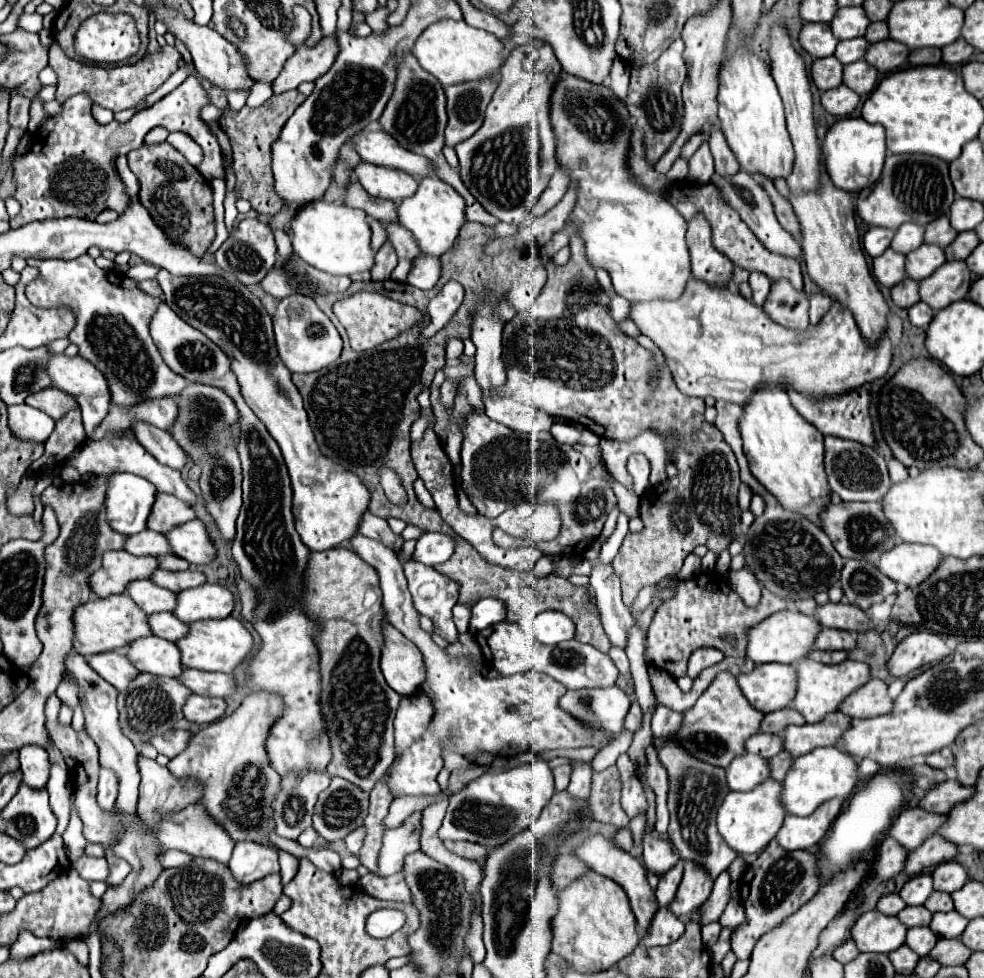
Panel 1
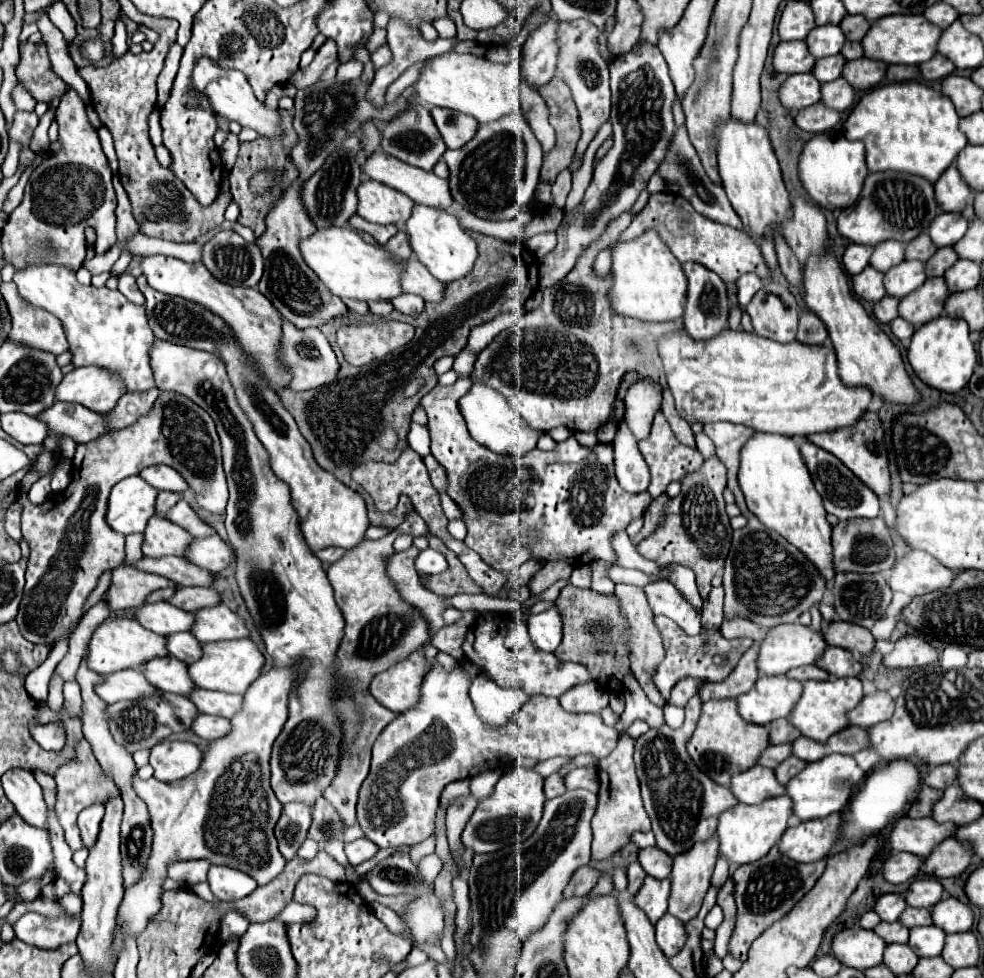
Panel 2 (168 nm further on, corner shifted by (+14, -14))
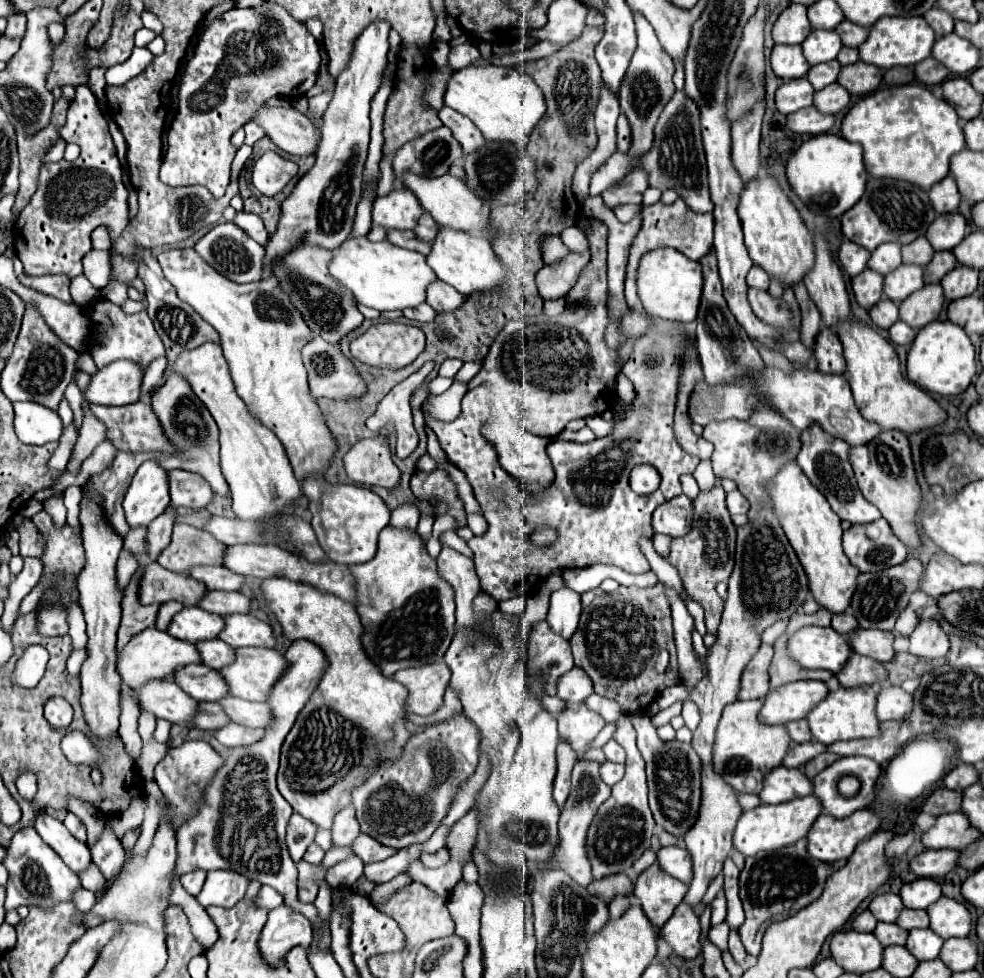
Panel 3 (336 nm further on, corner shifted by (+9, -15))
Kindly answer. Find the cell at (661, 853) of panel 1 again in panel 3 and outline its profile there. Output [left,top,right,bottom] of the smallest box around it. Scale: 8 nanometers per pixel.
[658,846,692,884]

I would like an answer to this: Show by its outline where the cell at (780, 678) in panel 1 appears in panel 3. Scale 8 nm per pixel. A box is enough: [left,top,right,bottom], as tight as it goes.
[760,680,828,724]

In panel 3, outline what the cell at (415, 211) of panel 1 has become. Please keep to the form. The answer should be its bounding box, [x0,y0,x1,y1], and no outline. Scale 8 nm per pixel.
[428,228,508,296]

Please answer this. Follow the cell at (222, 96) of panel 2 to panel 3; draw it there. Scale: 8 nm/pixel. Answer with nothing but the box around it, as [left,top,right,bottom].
[254,106,320,156]

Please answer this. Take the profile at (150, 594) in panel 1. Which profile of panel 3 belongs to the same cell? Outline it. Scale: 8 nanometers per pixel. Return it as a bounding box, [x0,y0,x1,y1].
[168,606,224,644]

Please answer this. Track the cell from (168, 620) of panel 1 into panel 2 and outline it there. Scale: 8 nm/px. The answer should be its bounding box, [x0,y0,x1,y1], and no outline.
[165,633,201,663]

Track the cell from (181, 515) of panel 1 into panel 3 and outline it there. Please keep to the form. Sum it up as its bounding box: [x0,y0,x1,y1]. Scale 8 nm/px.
[158,524,226,574]

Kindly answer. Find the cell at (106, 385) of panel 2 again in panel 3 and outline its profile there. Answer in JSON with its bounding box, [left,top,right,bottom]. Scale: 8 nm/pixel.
[84,360,144,406]

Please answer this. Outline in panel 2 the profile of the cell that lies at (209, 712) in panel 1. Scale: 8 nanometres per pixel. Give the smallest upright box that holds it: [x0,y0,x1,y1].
[191,713,229,741]

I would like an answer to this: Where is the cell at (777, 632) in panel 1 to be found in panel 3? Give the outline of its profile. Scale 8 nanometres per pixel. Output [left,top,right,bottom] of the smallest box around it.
[788,626,852,674]

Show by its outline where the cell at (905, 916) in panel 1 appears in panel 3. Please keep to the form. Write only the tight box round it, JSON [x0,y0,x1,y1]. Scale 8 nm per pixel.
[872,922,908,946]

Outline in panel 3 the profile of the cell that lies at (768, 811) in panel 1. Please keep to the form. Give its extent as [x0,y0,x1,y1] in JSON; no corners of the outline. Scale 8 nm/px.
[734,796,822,856]

